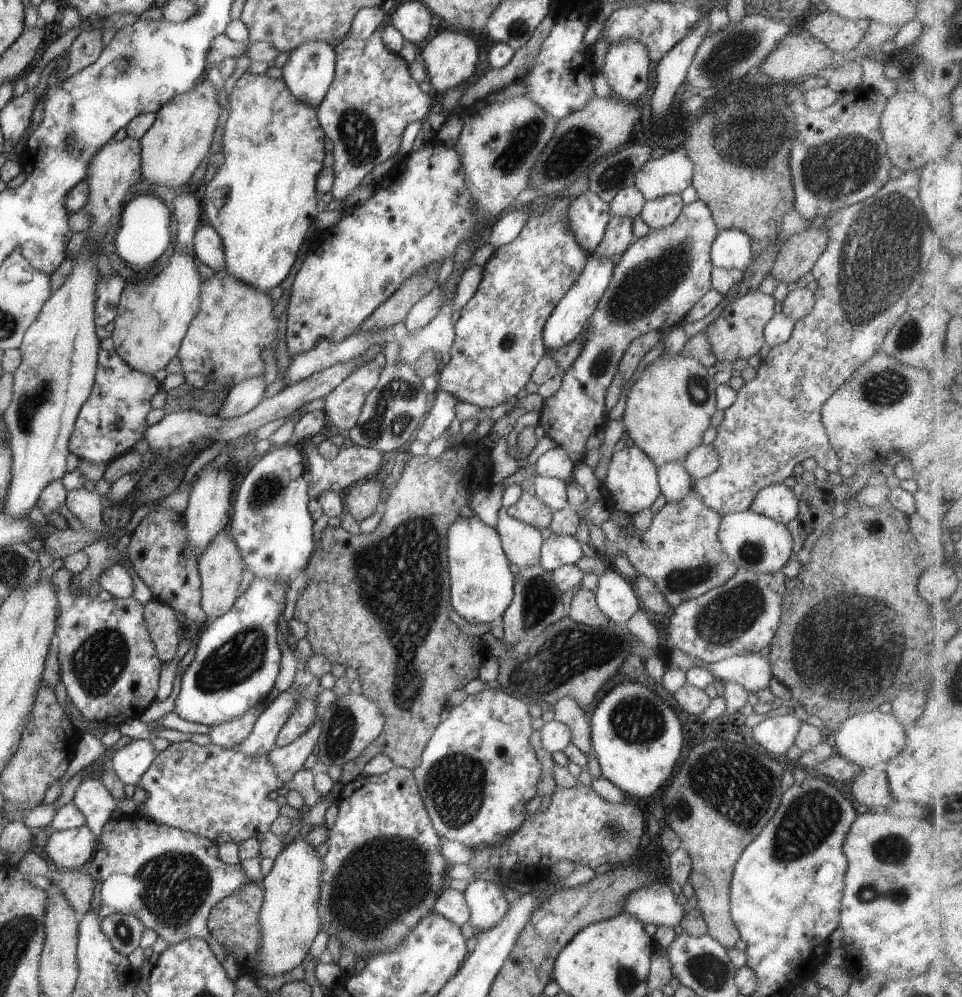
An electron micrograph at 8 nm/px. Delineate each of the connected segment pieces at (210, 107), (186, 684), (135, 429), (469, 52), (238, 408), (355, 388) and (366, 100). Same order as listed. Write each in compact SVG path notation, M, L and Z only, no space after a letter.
M207 79L199 81L190 91L171 96L171 100L155 112L153 124L138 140L141 147L141 181L138 186L153 184L174 190L189 182L193 170L209 155L215 126L223 113L217 101L217 91Z
M255 576L231 610L210 622L195 644L194 656L180 676L173 712L200 725L215 726L241 716L273 688L281 652L276 642L277 619L285 608L288 585Z
M99 346L94 382L74 420L68 452L95 464L107 464L125 454L142 438L147 428L145 415L151 410L149 400L159 388L160 384L153 376L131 370L118 354Z
M443 30L423 46L417 57L423 64L425 80L429 82L432 91L442 93L465 83L467 78L473 75L479 54L473 39L461 32Z
M262 374L242 380L239 384L234 384L228 390L227 396L215 416L219 418L235 418L249 412L254 406L259 404L263 398L263 392L267 388L267 382Z
M373 360L365 362L326 394L322 410L328 423L331 422L339 430L349 430L355 426L363 401L375 386L381 369Z
M382 24L371 32L371 36L367 36L367 40L345 36L333 44L335 53L333 80L321 104L316 108L316 116L324 136L329 138L332 144L333 182L330 192L335 201L345 199L373 166L397 152L403 129L409 122L413 120L424 122L425 116L429 114L431 98L419 89L418 83L409 75L408 63L398 53L385 48L385 44L381 42L381 32Z

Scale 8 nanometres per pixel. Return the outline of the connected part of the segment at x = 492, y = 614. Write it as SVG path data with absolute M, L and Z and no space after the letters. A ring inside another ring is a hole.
M475 515L463 518L457 516L447 526L447 570L449 574L449 598L451 609L469 624L491 624L503 614L512 598L513 580L509 563L501 546L497 530L483 524Z

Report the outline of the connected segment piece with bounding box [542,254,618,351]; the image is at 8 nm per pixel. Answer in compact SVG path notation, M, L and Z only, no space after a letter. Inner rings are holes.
M597 254L595 256L588 255L583 272L579 274L579 278L575 280L571 288L565 292L565 296L559 300L545 321L545 326L542 328L542 339L543 348L546 351L554 351L555 348L569 344L571 340L575 340L575 336L584 330L585 323L595 310L599 296L605 292L607 284L609 284L609 278L611 278L617 258L599 258Z

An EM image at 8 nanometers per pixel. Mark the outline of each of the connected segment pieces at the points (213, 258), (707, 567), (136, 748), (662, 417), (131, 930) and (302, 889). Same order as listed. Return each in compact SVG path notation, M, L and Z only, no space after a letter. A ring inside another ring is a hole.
M203 219L200 221L192 238L195 257L212 268L220 271L225 268L225 256L223 254L223 244L215 229Z
M695 489L687 492L681 500L677 502L666 502L659 512L652 514L651 523L645 530L635 530L619 528L613 521L607 519L599 528L605 535L604 553L602 556L607 561L609 567L613 567L611 561L617 554L623 554L627 562L634 568L638 576L649 578L657 588L663 593L671 610L681 602L695 598L703 593L715 588L733 574L739 571L736 564L731 564L723 550L719 548L717 542L717 527L721 517L717 512L707 508L701 498L696 495Z
M133 739L129 744L119 748L107 765L115 776L125 785L135 785L139 777L153 762L154 748L150 740Z
M679 353L673 356L660 354L649 366L641 370L637 380L629 386L625 394L625 408L621 419L625 424L628 438L647 455L655 468L669 464L669 462L682 463L687 453L701 443L703 433L710 427L711 416L716 410L716 385L703 364L699 364L695 358L681 356Z
M110 911L107 916L100 917L99 928L113 948L123 956L138 947L141 934L145 930L136 916Z
M299 834L285 847L281 848L273 861L271 870L262 877L263 902L259 908L259 962L250 976L256 980L261 976L279 976L295 968L303 962L303 957L309 950L311 942L319 932L319 916L317 916L317 903L319 902L319 874L323 872L321 860L315 855L314 847L307 844L307 840Z

